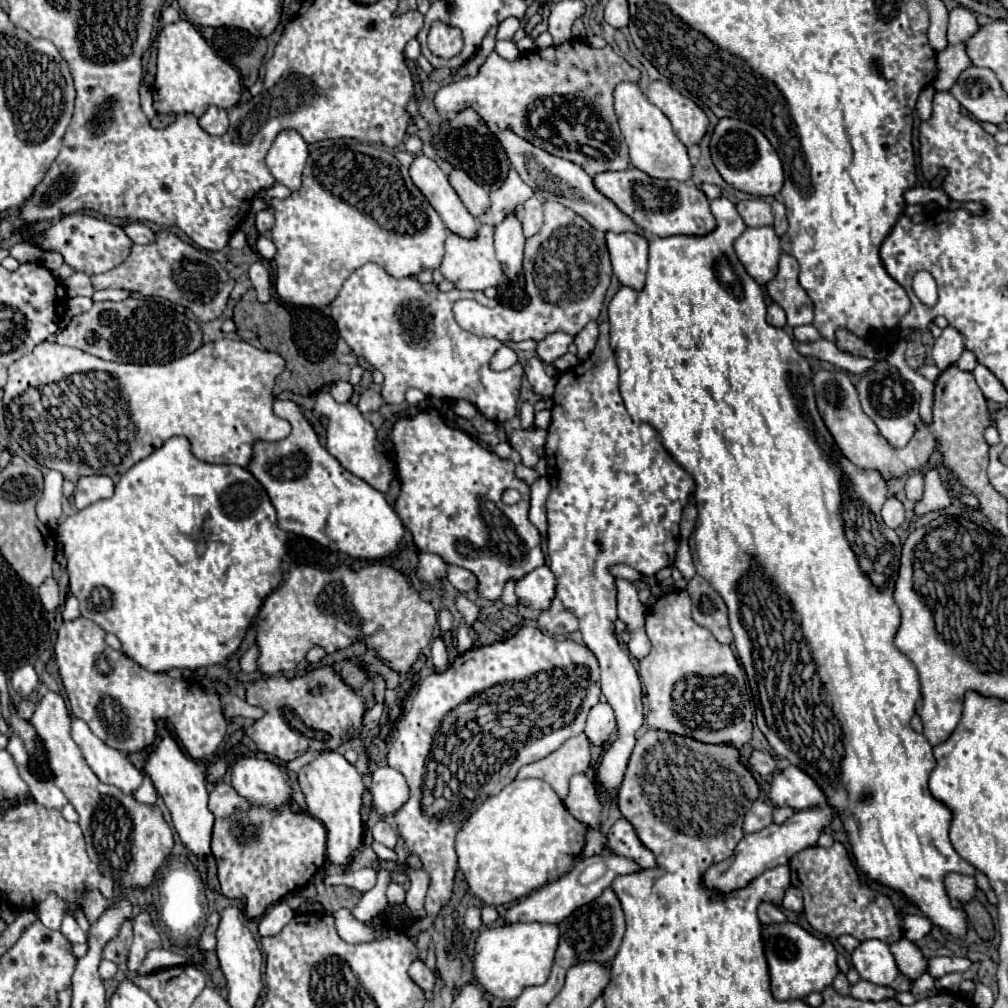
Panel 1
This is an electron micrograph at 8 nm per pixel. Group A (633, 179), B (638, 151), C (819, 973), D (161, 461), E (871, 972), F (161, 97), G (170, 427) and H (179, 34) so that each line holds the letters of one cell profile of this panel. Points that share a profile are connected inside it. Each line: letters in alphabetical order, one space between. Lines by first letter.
A
B
C
D
E
F H
G

